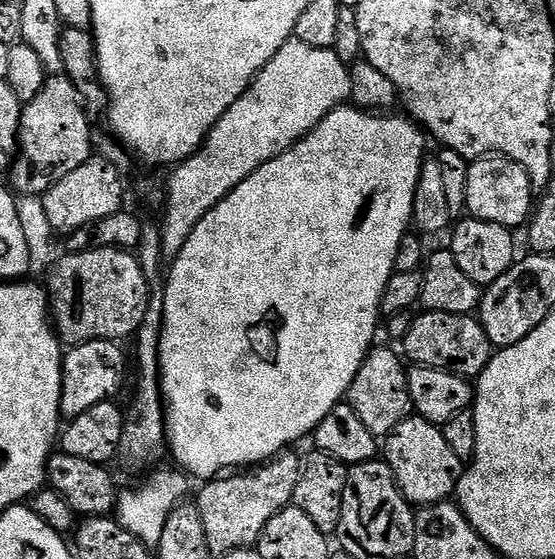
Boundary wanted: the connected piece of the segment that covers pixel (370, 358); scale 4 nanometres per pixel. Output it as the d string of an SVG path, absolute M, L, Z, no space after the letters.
M372 348L361 363L361 371L353 379L345 398L346 404L357 411L361 423L373 431L373 435L386 439L395 432L397 423L406 417L412 416L411 396L409 395L409 379L407 378L408 366L398 352L391 349Z

